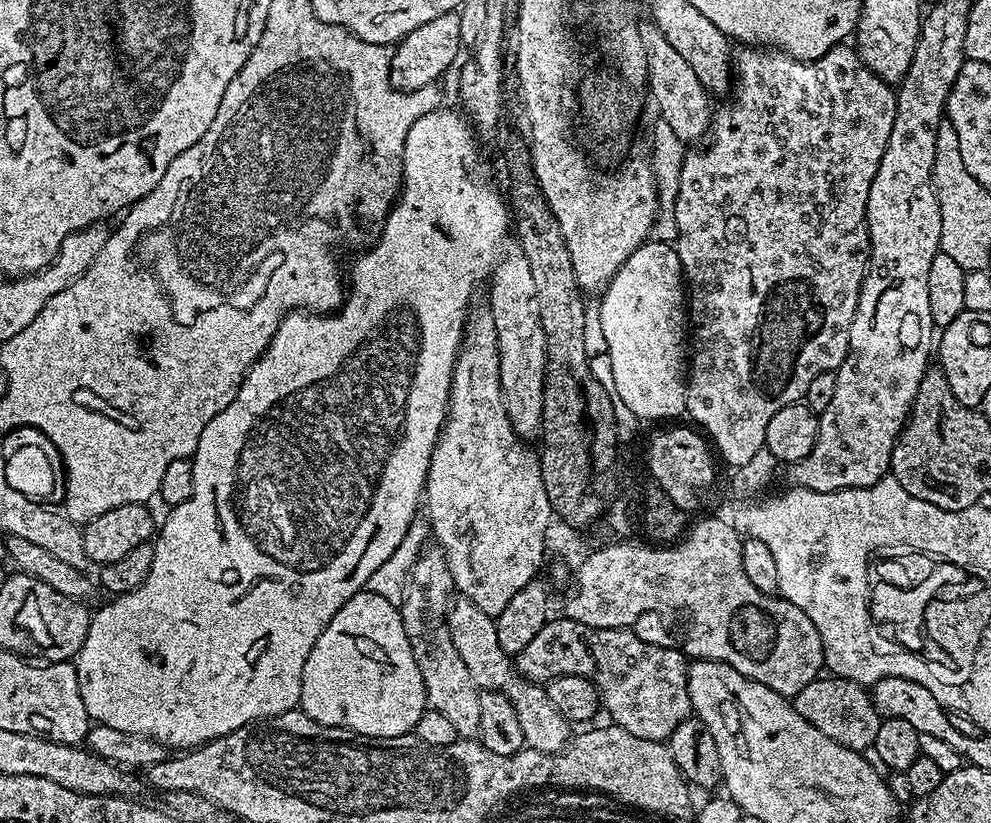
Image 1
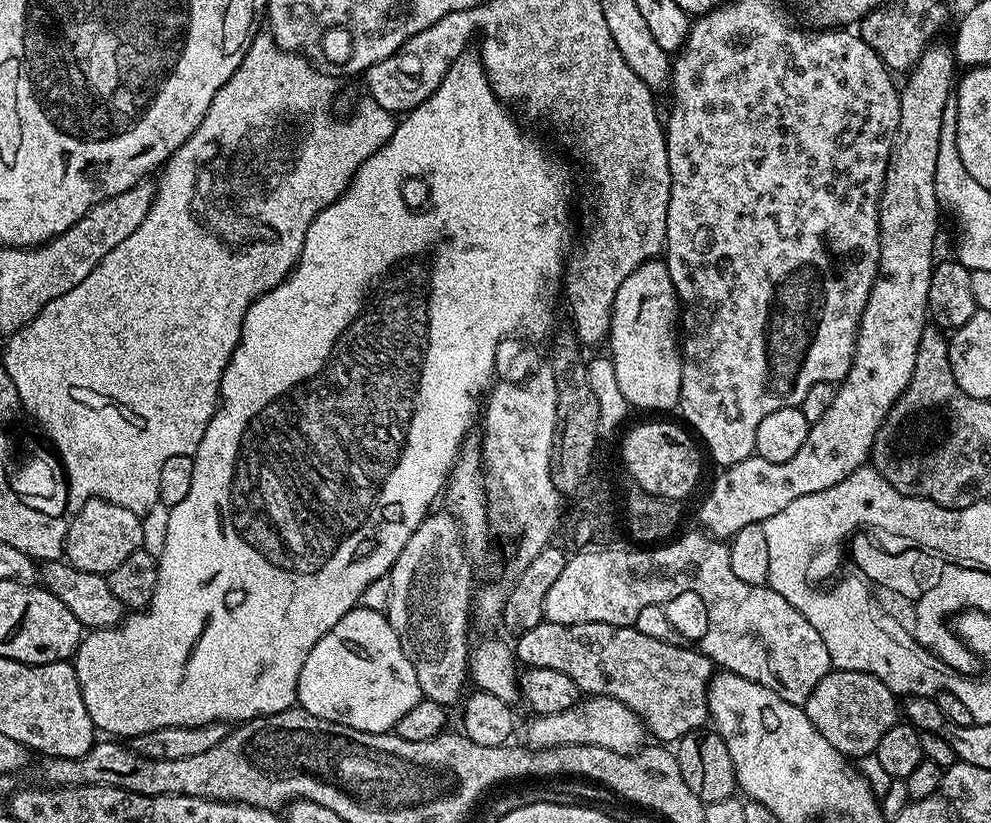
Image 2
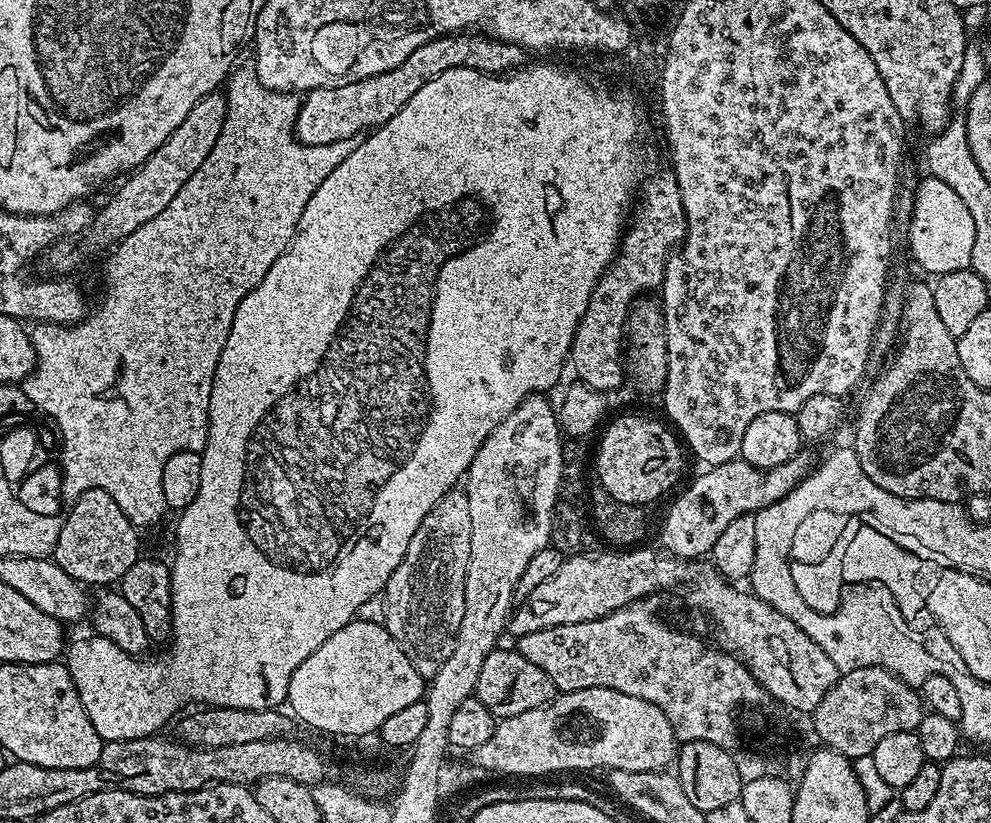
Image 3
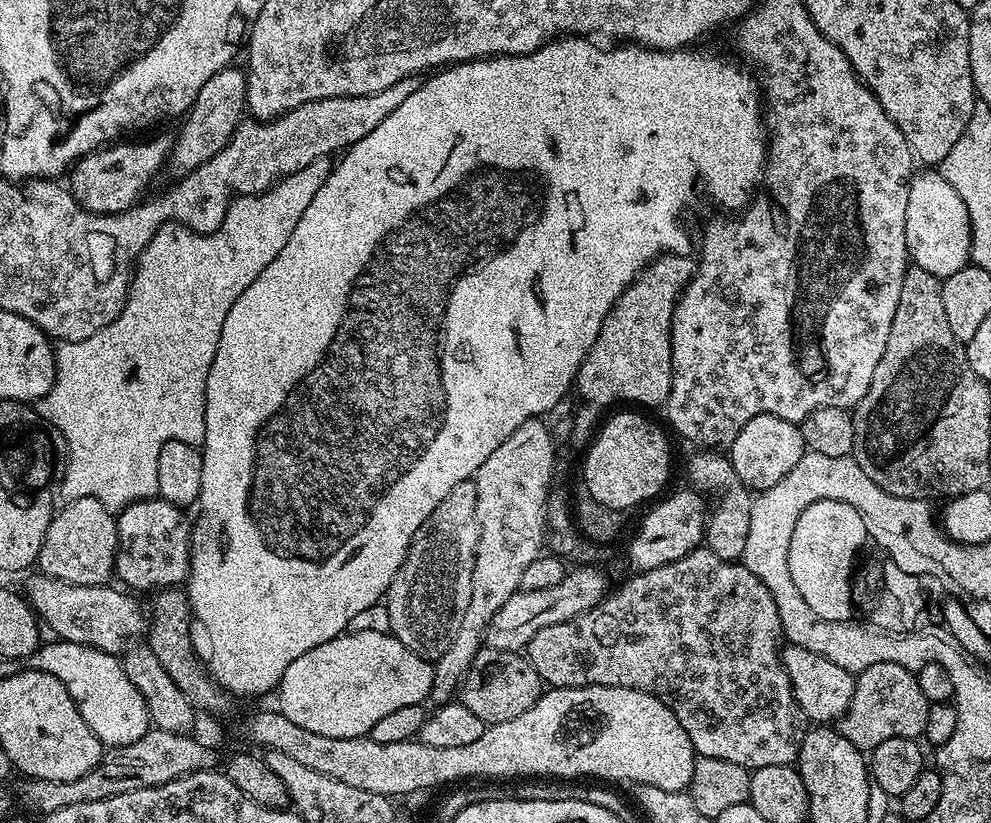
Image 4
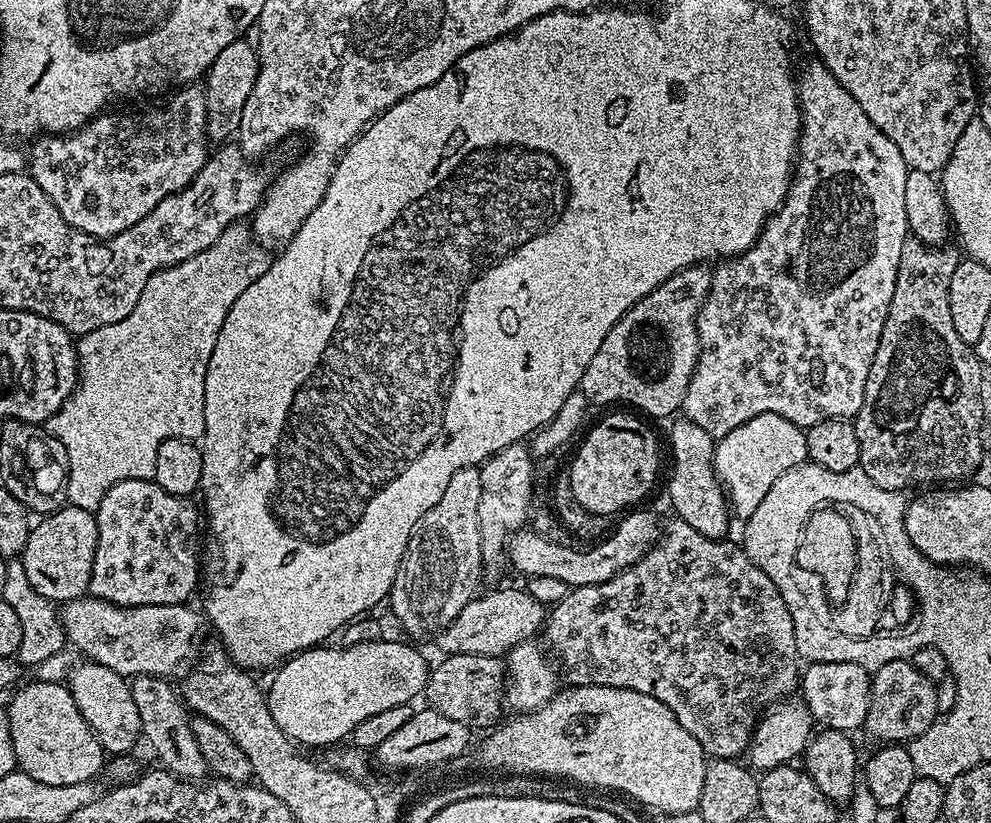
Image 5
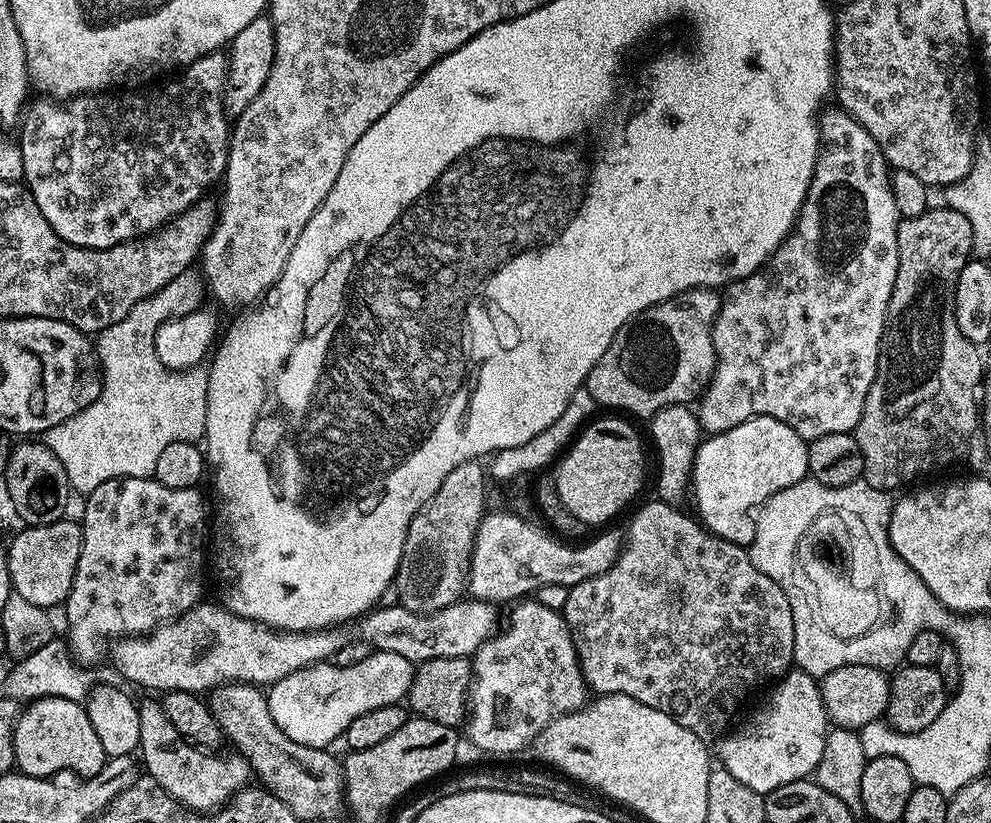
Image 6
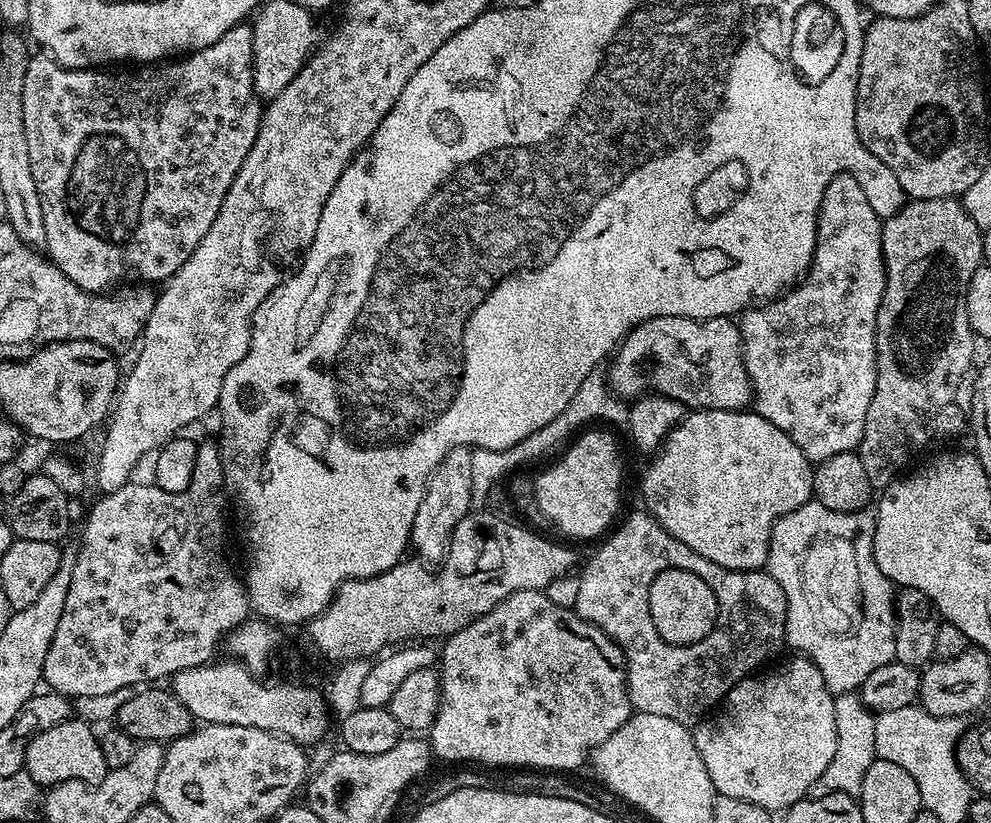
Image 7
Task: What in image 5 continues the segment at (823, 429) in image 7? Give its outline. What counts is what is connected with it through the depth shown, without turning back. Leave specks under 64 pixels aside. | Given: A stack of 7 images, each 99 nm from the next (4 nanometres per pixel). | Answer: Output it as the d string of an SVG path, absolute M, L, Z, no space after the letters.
M812 58L801 72L799 69L796 99L800 101L800 143L796 145L794 175L788 186L788 197L784 199L780 211L768 217L754 246L750 246L739 258L721 259L712 268L710 290L696 319L700 357L684 395L682 416L715 438L730 434L730 430L738 430L738 426L750 422L750 418L758 418L758 414L778 414L805 430L818 422L846 420L858 414L866 390L866 378L870 374L882 326L886 322L890 298L894 298L894 282L898 274L898 262L902 258L902 246L910 238L905 203L906 180L910 169L907 160L902 158L902 150L898 150L898 146L894 146L894 142L890 142L890 138L886 138L886 134L882 134L882 130L878 130L878 126L866 118L866 110L854 102L838 78L834 78L834 74L830 74L830 70L819 59Z

